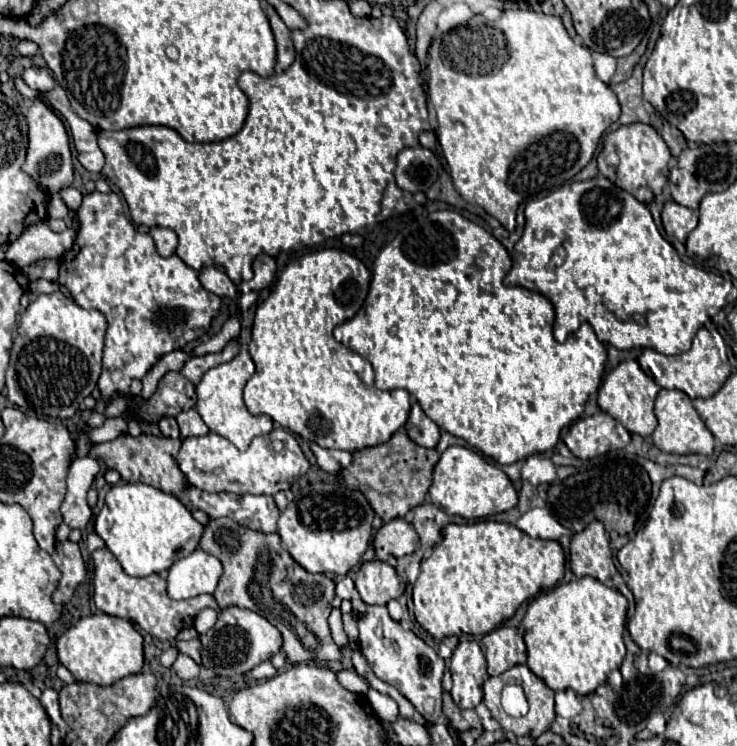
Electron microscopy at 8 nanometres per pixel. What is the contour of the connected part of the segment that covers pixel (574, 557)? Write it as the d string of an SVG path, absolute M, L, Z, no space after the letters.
M592 521L584 531L572 537L570 567L576 577L590 575L602 583L616 573L610 551L610 537L600 521Z

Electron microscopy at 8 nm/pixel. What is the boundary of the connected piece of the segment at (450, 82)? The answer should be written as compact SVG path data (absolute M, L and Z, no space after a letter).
M506 9L506 11L502 11L498 21L486 19L484 23L478 23L478 25L474 23L474 29L460 25L448 33L434 37L434 43L430 47L430 57L432 57L432 63L428 67L428 71L430 71L428 99L430 99L432 107L436 109L438 141L440 141L442 153L448 161L454 189L462 195L462 199L466 199L468 203L480 205L488 215L496 217L504 225L504 229L508 229L508 231L514 231L514 227L516 227L518 205L526 199L548 195L552 189L562 187L576 173L580 173L586 167L586 163L592 159L602 133L620 117L618 99L610 91L610 87L596 77L590 51L572 41L572 37L568 35L568 31L566 31L566 27L558 15L544 15L544 13L536 13L536 11L508 11Z

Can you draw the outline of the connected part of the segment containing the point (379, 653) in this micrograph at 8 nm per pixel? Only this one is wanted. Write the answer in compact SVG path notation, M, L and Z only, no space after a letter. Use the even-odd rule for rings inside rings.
M370 605L366 613L358 619L360 629L360 651L368 659L374 675L390 685L394 685L429 722L438 722L442 718L442 673L444 659L426 645L412 631L402 629L398 621L388 615L384 605ZM433 702L435 705L433 708Z

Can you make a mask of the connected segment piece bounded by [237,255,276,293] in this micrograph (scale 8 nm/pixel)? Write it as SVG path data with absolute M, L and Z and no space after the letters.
M260 255L254 259L252 271L254 271L252 279L237 284L240 293L248 293L252 289L266 289L276 275L276 259L270 255Z

